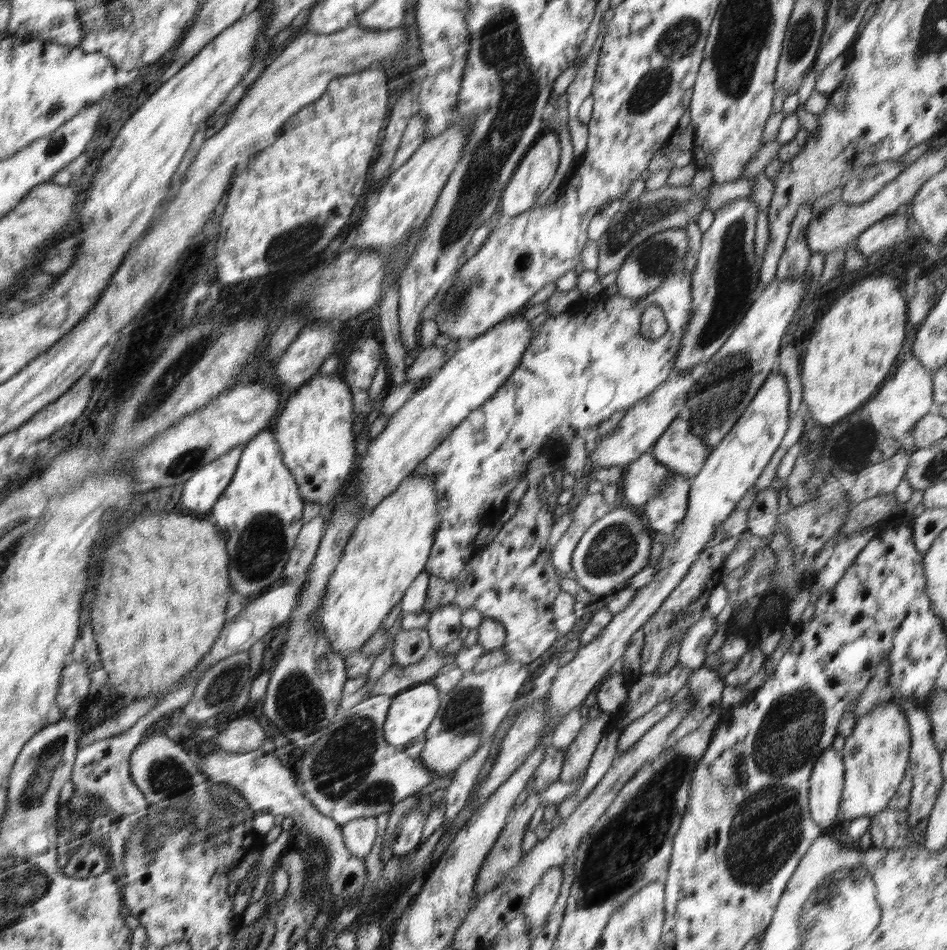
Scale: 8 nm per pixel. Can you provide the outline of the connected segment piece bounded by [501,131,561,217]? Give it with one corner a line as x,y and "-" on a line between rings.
554,131
544,134
532,148
527,150
526,155
523,156
523,159
517,165
517,169
513,172
511,180
503,190
501,196
503,215
516,217
527,212
536,204
538,196
548,188
548,184
554,178
560,154
560,140

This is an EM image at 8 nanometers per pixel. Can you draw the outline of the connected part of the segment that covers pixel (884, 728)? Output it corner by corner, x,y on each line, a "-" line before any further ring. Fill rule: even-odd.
892,702
878,704
855,723
842,750
845,781
839,811
834,821
836,828
842,828
842,818
846,824
850,824
855,818
871,818
887,808
886,805
896,794
908,768
911,749
909,730
905,712

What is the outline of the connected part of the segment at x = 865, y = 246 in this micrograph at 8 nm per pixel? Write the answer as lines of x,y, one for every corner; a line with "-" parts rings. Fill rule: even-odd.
891,216
884,219
866,231
861,232
856,238
856,248
864,257
871,256
881,248
898,246
910,237
908,218
904,216

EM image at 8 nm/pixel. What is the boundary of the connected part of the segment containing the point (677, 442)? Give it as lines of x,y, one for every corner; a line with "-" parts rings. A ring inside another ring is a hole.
686,406
655,442
651,452
660,464
693,478
703,469
711,448
691,431
690,417
691,408

